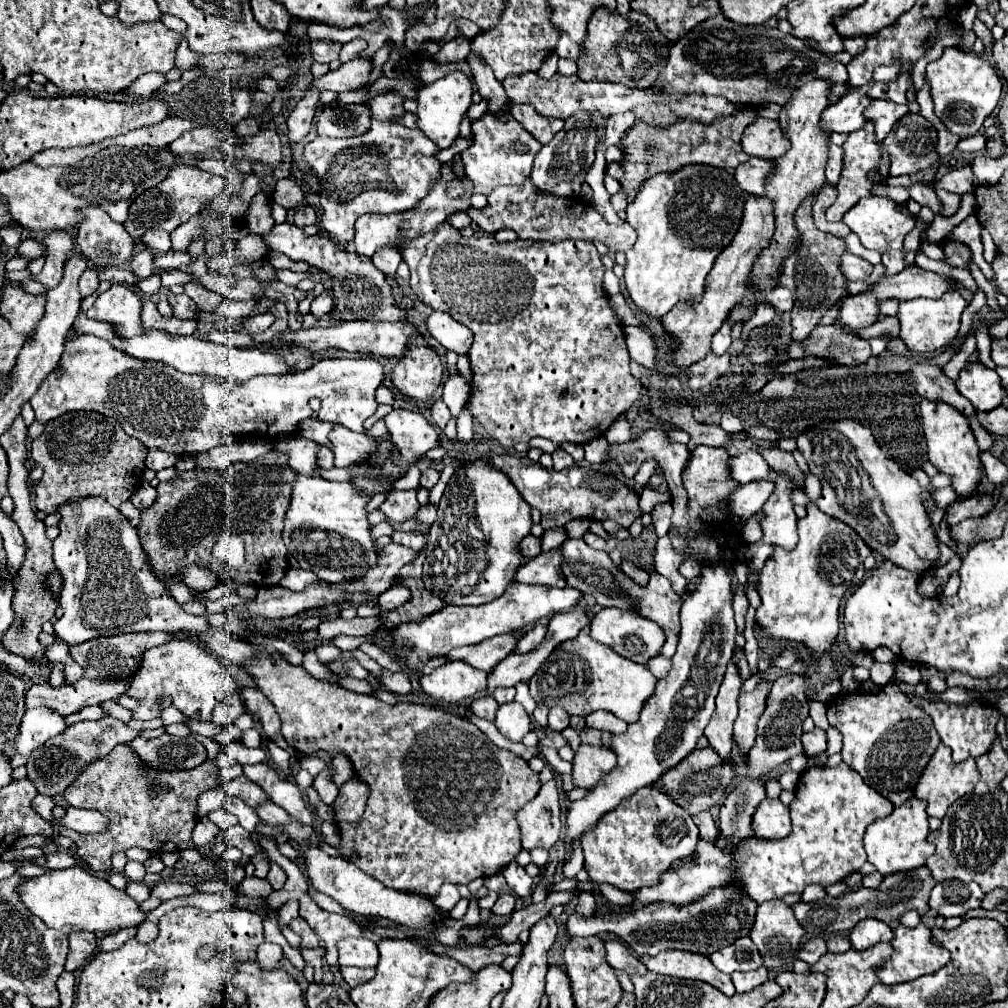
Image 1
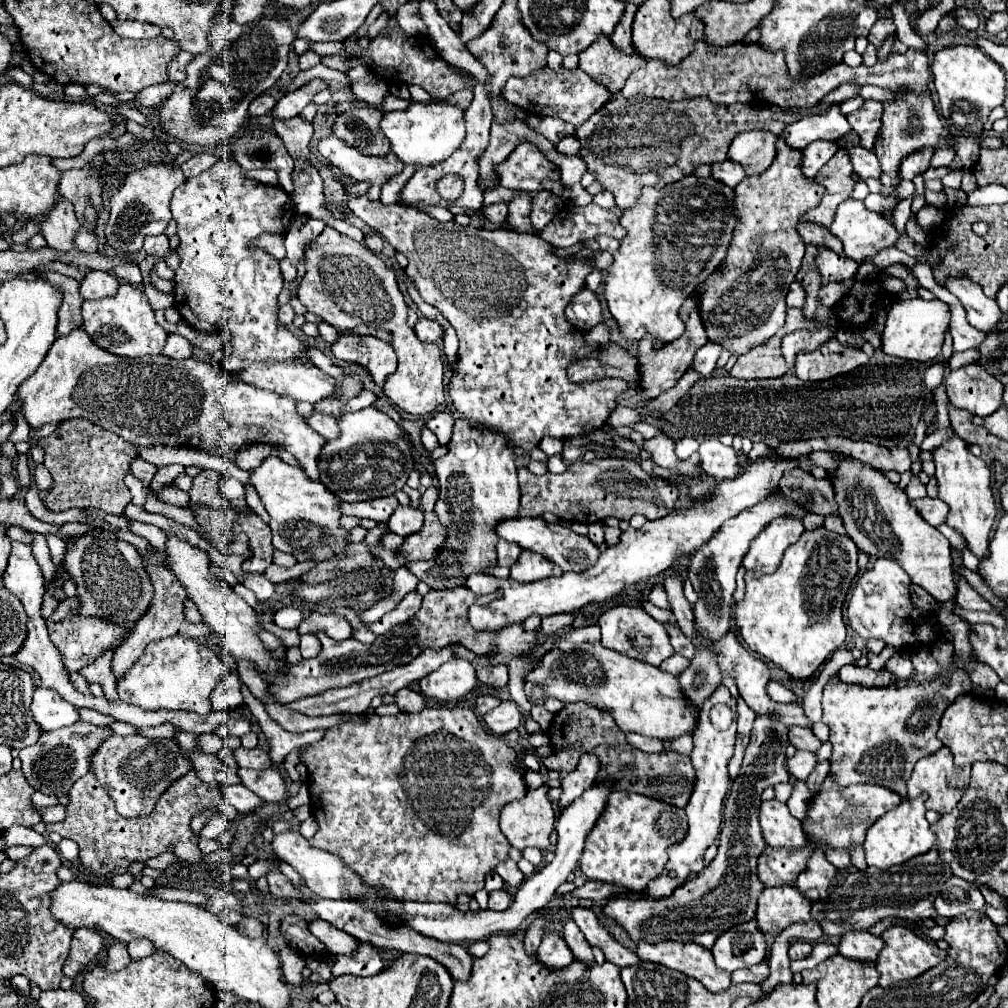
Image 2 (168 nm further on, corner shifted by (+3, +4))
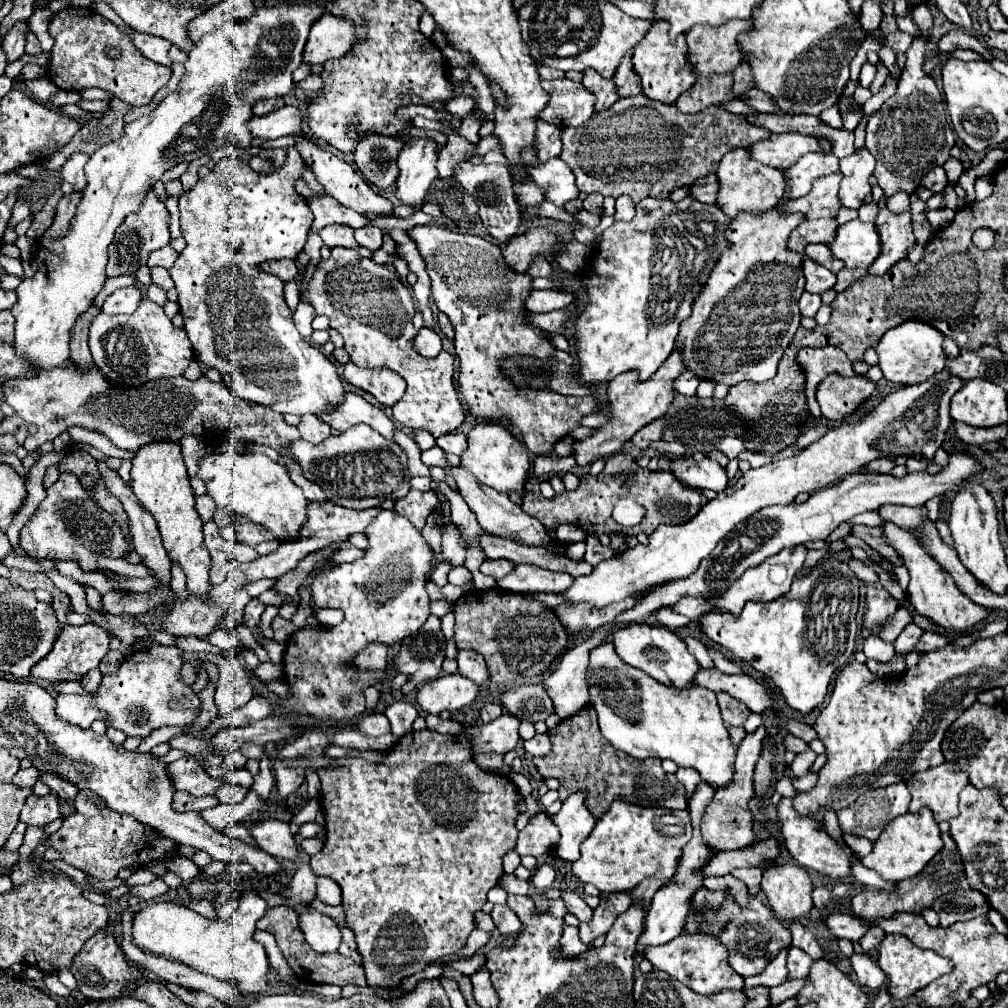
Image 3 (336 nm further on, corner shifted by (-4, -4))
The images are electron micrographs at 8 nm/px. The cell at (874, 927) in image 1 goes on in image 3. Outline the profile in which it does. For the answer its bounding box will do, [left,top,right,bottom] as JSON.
[851,953,885,993]

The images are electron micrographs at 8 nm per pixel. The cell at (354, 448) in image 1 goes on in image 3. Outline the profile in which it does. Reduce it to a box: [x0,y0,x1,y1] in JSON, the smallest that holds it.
[297,415,331,445]

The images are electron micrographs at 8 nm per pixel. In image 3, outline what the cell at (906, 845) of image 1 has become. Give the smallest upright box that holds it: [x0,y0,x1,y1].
[861,807,943,881]

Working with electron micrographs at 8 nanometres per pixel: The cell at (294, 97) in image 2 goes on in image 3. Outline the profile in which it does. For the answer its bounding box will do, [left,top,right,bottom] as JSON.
[249,107,301,139]

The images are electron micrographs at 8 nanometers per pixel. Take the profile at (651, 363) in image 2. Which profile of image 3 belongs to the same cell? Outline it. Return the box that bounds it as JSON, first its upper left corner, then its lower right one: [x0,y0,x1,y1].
[571,351,685,467]

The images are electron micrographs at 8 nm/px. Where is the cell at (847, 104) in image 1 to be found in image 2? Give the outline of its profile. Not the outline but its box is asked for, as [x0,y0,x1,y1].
[784,105,850,149]

